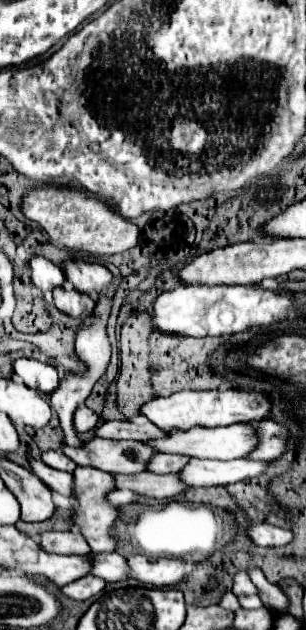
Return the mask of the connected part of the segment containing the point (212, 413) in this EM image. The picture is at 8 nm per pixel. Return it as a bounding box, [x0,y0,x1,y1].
[141,387,271,431]

